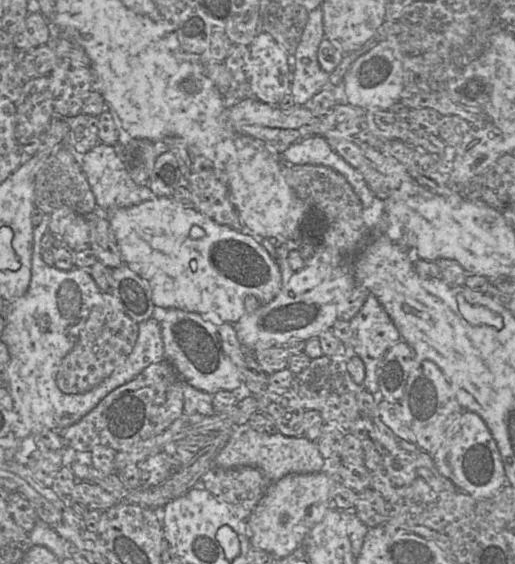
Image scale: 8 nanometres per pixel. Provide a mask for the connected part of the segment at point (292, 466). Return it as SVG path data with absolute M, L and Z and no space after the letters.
M248 424L235 427L225 446L219 451L214 465L226 469L251 466L260 469L270 482L290 473L309 474L325 471L325 459L321 456L317 443L304 436L289 437L256 431Z

